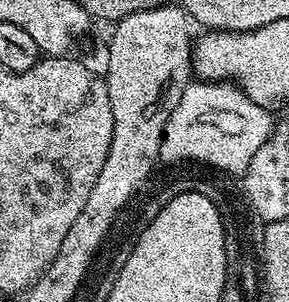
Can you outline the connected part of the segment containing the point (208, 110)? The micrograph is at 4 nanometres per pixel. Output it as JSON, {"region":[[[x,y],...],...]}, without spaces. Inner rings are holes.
{"region":[[[192,82],[188,84],[185,94],[181,94],[181,102],[177,102],[177,106],[172,110],[171,115],[174,119],[171,120],[170,127],[165,131],[164,156],[178,157],[179,159],[182,158],[182,156],[203,157],[203,160],[215,161],[215,164],[223,165],[223,168],[229,169],[247,168],[253,158],[253,154],[257,154],[257,150],[261,150],[261,146],[271,136],[271,129],[273,127],[273,119],[271,120],[272,113],[268,111],[268,109],[257,106],[257,102],[250,100],[240,88],[235,87],[235,85],[230,82]]]}

